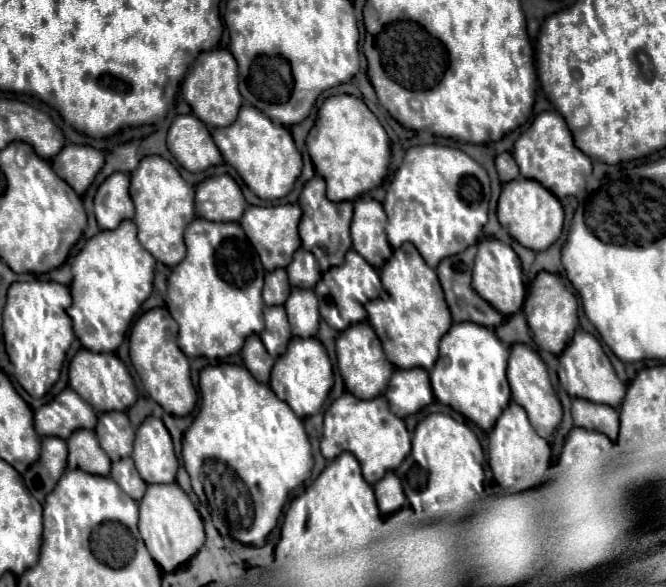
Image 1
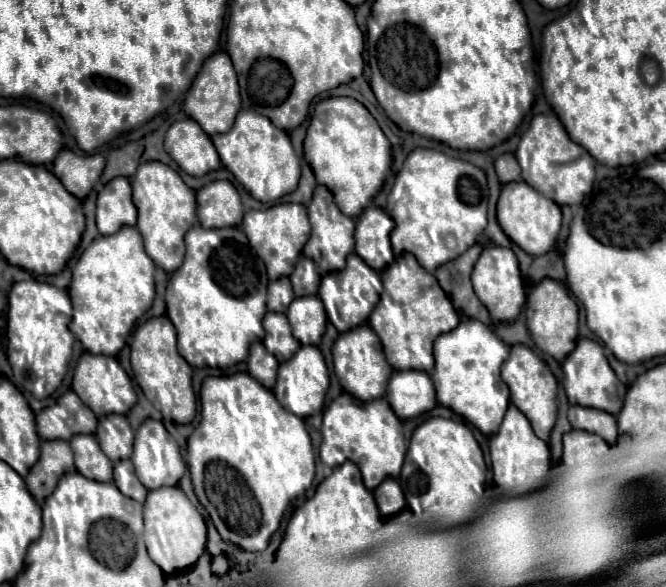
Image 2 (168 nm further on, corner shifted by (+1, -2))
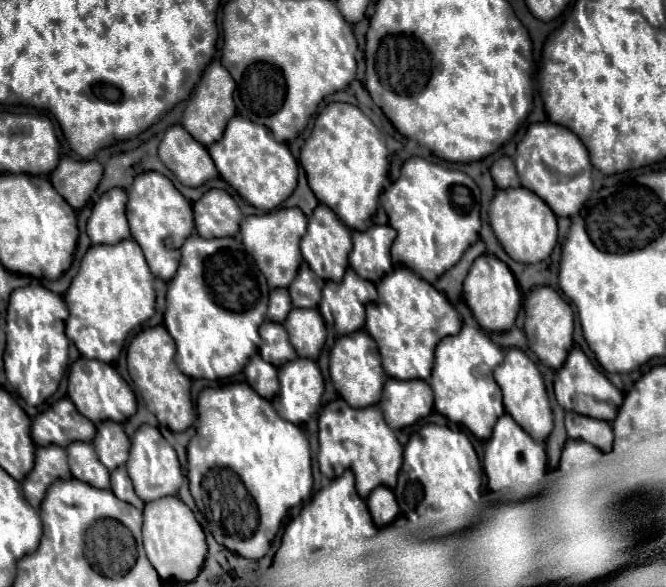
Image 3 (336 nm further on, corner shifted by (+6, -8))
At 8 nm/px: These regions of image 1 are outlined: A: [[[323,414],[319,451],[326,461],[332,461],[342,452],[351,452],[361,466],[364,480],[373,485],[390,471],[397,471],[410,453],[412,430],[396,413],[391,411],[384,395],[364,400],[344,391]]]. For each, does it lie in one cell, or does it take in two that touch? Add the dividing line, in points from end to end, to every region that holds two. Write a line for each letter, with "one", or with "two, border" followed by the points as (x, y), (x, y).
A: one

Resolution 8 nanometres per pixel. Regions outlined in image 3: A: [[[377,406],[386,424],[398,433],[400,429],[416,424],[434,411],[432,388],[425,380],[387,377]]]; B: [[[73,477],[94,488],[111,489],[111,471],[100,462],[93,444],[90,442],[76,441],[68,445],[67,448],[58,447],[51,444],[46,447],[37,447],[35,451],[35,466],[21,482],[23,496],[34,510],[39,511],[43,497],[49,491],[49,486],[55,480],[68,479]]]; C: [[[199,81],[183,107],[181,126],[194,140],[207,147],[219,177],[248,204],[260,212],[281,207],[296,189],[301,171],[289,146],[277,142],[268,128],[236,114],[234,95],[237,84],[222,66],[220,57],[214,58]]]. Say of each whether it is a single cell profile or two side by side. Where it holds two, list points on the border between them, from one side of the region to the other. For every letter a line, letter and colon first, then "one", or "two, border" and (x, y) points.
A: one
B: two, border (65, 448), (66, 462), (71, 476)
C: two, border (235, 113), (225, 125), (222, 135), (207, 147)

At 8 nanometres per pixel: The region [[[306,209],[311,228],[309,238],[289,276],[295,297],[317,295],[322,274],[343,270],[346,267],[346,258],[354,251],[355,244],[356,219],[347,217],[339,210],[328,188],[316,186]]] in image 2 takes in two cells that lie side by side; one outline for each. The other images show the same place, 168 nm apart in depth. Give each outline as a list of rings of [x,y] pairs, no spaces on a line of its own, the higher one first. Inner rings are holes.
[[[322,185],[314,188],[311,202],[306,205],[306,209],[311,230],[302,255],[311,258],[318,265],[321,274],[343,270],[346,267],[346,258],[354,251],[356,219],[343,214],[336,206],[330,190]]]
[[[298,256],[298,262],[289,276],[295,297],[317,295],[322,278],[318,265],[307,256]]]

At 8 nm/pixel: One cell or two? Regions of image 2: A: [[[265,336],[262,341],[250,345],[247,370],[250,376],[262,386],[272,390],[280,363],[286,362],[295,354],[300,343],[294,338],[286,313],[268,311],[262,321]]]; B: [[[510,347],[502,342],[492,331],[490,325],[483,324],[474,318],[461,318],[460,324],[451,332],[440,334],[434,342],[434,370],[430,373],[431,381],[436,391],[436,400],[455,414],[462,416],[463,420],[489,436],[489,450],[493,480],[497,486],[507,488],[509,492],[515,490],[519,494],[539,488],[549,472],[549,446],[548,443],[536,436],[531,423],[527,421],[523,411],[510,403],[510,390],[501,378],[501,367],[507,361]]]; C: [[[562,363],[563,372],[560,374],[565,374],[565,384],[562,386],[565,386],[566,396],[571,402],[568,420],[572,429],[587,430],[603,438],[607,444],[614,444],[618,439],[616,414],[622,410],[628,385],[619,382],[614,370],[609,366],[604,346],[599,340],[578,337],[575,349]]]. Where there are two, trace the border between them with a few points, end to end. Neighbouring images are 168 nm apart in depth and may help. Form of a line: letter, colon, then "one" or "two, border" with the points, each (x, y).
A: two, border (262, 341), (264, 347), (280, 362)
B: two, border (510, 403), (500, 421), (498, 429), (489, 436)
C: two, border (571, 405), (578, 404), (594, 407), (612, 413), (615, 416)

